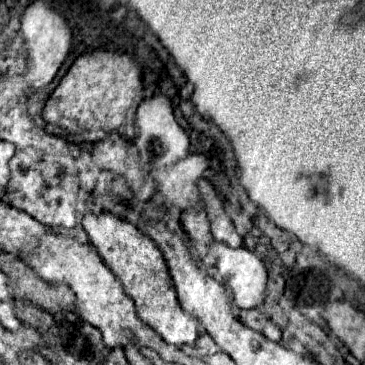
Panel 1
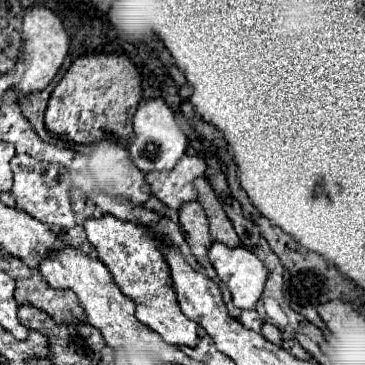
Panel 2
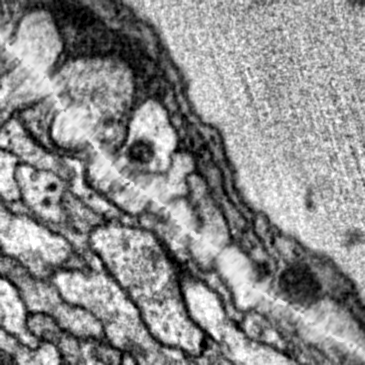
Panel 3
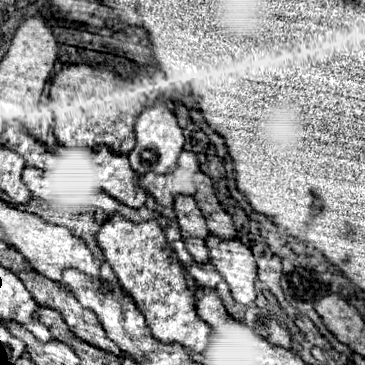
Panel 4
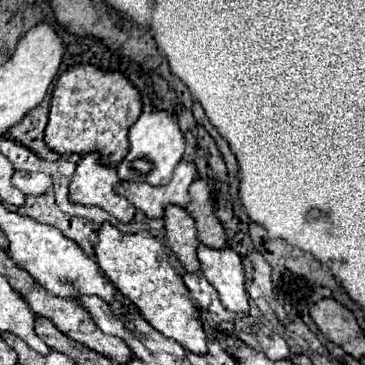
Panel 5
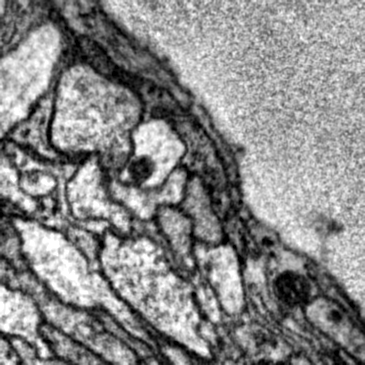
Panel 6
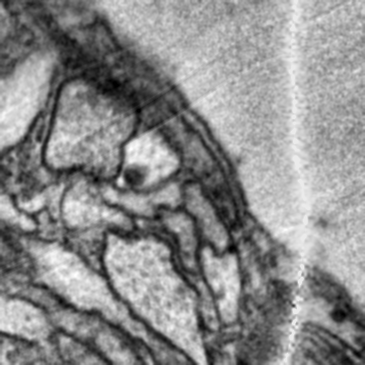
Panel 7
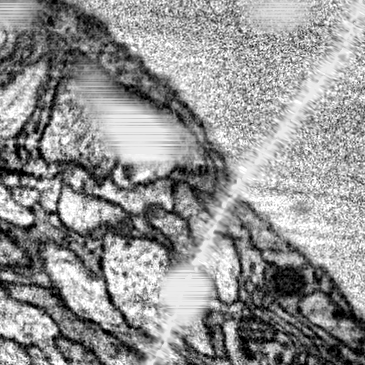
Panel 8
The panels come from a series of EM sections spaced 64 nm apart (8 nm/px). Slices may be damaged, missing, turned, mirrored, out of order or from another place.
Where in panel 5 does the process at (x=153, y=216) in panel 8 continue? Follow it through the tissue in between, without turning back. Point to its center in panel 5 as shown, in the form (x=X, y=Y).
(x=182, y=233)

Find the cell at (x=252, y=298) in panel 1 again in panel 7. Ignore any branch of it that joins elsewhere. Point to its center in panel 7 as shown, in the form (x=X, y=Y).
(x=224, y=273)

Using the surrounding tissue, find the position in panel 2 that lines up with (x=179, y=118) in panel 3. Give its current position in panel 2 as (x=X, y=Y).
(x=183, y=122)

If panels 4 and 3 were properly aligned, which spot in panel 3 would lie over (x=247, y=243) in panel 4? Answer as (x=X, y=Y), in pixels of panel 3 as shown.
(x=238, y=247)

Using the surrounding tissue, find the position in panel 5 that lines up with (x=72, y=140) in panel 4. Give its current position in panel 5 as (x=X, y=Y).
(x=63, y=142)

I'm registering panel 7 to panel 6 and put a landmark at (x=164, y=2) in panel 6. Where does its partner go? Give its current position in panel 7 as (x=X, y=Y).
(x=167, y=3)

